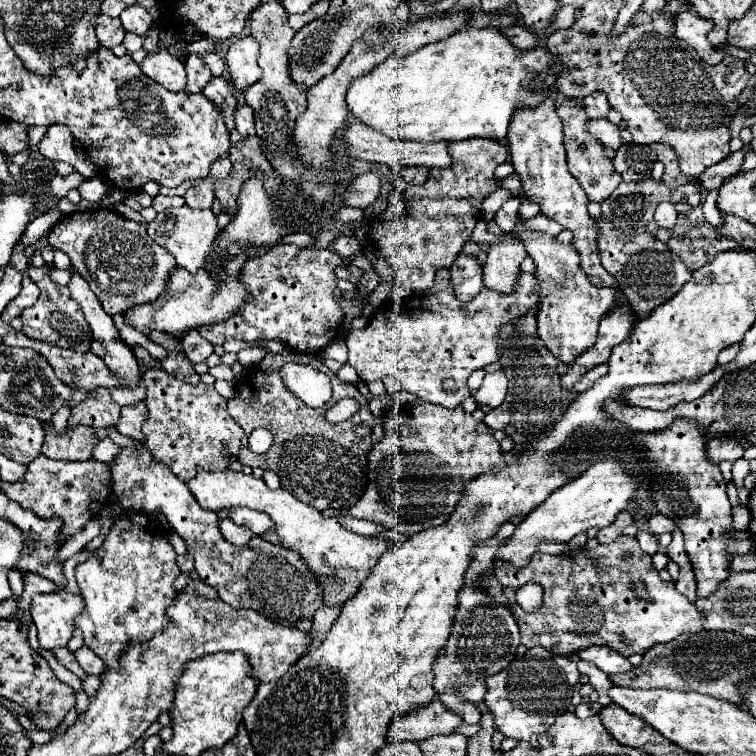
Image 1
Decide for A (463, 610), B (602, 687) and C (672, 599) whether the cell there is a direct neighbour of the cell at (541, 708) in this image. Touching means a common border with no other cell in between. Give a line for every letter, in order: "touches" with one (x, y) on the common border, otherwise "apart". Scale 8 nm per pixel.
A: touches (494, 674)
B: touches (577, 668)
C: touches (548, 650)

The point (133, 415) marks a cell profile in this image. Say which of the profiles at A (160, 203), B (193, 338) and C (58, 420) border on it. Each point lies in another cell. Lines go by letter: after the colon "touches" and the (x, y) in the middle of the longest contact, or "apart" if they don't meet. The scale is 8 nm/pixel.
A: apart
B: apart
C: apart

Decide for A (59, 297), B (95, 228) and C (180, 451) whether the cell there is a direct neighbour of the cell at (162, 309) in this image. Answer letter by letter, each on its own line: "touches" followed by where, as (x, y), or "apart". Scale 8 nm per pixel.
A: apart
B: touches (157, 297)
C: apart

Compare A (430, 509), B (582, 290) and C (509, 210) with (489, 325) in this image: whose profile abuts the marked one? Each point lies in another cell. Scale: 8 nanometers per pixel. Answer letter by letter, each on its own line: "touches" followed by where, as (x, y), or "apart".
A: touches (438, 404)
B: touches (537, 287)
C: apart

